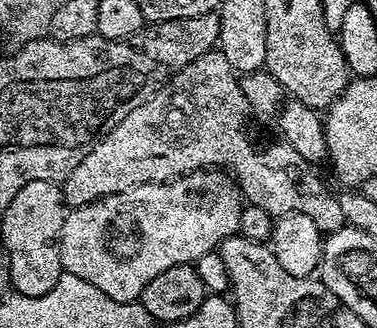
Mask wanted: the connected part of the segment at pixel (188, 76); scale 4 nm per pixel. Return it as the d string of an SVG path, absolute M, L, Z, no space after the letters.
M218 48L205 52L198 56L192 63L185 65L177 71L159 90L155 91L153 96L149 96L149 100L145 100L145 104L141 104L137 108L133 108L133 112L129 112L129 116L125 116L125 120L121 120L121 124L117 124L117 128L113 128L108 134L103 135L99 139L99 143L92 148L89 156L85 156L85 160L81 160L81 164L77 164L77 168L73 168L73 172L69 172L67 179L62 182L61 189L63 191L63 200L68 207L84 206L93 200L103 198L106 194L116 194L117 192L125 192L131 186L140 186L146 182L171 182L175 178L181 178L184 174L191 174L194 170L210 170L212 168L222 168L226 173L230 174L239 184L239 189L246 201L253 205L259 205L265 212L272 216L282 216L284 214L301 213L309 216L310 219L317 224L317 228L322 230L324 235L333 233L335 230L341 229L346 223L346 218L338 203L338 193L331 191L321 179L315 175L316 167L312 163L307 162L301 156L301 152L297 152L297 148L293 148L285 141L275 140L272 146L267 146L264 150L255 150L255 146L251 143L251 138L245 131L239 127L239 114L247 114L249 110L243 90L239 86L239 78L235 73L235 69L229 64L229 60L225 60L225 56Z

